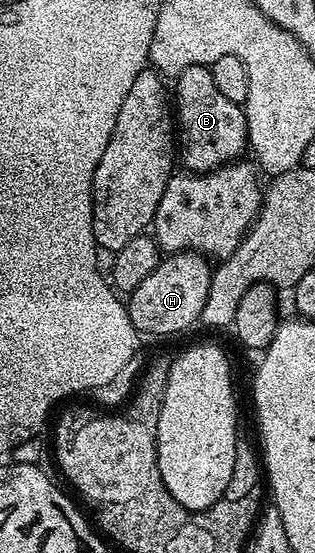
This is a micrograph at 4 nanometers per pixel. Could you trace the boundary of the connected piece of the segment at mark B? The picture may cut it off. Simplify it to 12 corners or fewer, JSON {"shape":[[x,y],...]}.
{"shape":[[208,66],[175,77],[180,166],[238,162],[249,145],[244,106]]}

